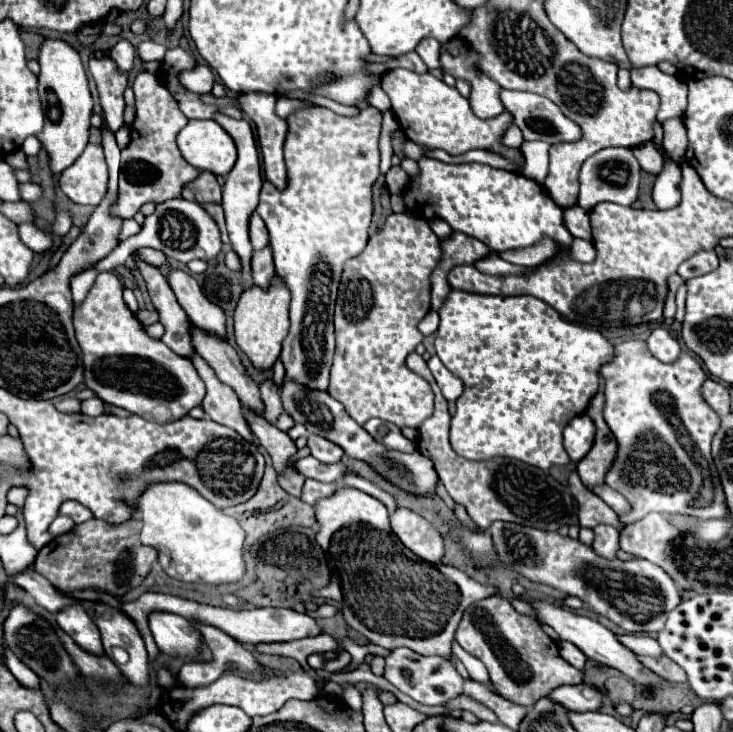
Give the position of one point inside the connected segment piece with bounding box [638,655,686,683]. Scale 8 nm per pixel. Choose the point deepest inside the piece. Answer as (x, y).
(666, 668)

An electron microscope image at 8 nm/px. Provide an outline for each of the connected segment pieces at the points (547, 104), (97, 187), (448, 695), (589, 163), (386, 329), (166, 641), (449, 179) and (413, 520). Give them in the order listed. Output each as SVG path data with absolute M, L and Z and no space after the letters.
M500 89L500 101L504 105L504 111L512 115L512 123L520 127L524 141L546 141L546 143L564 143L564 141L578 141L582 137L580 127L570 121L562 111L546 97L536 93L524 93L524 91L508 91Z
M86 145L78 161L60 175L60 189L80 205L100 205L108 191L108 169L102 145Z
M398 647L398 649L392 649L384 657L384 661L386 661L384 679L390 681L398 691L402 691L404 695L412 697L422 705L446 705L450 699L464 693L462 689L464 677L458 673L456 665L444 657L438 657L438 655L424 657L406 647Z
M608 147L594 153L584 161L580 171L580 197L578 201L612 201L620 205L632 205L638 199L640 165L626 147Z
M392 213L386 219L386 225L376 231L360 255L344 263L336 313L333 324L335 328L336 348L330 371L328 393L344 405L348 415L364 425L368 419L378 417L390 421L396 427L418 427L434 409L434 393L426 379L412 373L406 367L406 355L422 343L424 335L418 331L420 319L430 311L430 271L440 261L438 237L424 219L412 219L406 213Z
M152 611L152 615L148 617L148 625L158 649L164 653L194 655L202 645L200 633L180 615Z
M422 157L418 167L420 175L412 179L412 185L404 193L406 209L416 217L430 221L438 215L448 221L454 231L480 239L496 253L534 245L542 235L550 237L560 247L572 245L574 237L562 223L562 209L550 199L542 185L524 175L480 163L448 165L428 157Z
M396 509L390 515L392 531L400 537L400 541L418 557L428 563L438 563L444 555L442 535L436 531L432 523L422 519L410 509Z

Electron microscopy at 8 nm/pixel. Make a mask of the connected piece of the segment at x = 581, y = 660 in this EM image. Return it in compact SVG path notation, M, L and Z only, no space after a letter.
M560 641L558 647L560 647L560 655L562 655L572 667L576 667L576 669L584 669L584 665L586 665L586 655L584 655L574 643Z

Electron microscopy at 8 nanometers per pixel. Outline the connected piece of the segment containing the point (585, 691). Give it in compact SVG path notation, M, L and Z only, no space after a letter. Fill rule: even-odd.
M586 683L580 685L562 685L556 687L548 699L554 703L560 703L562 707L570 711L598 711L602 703L602 693Z

